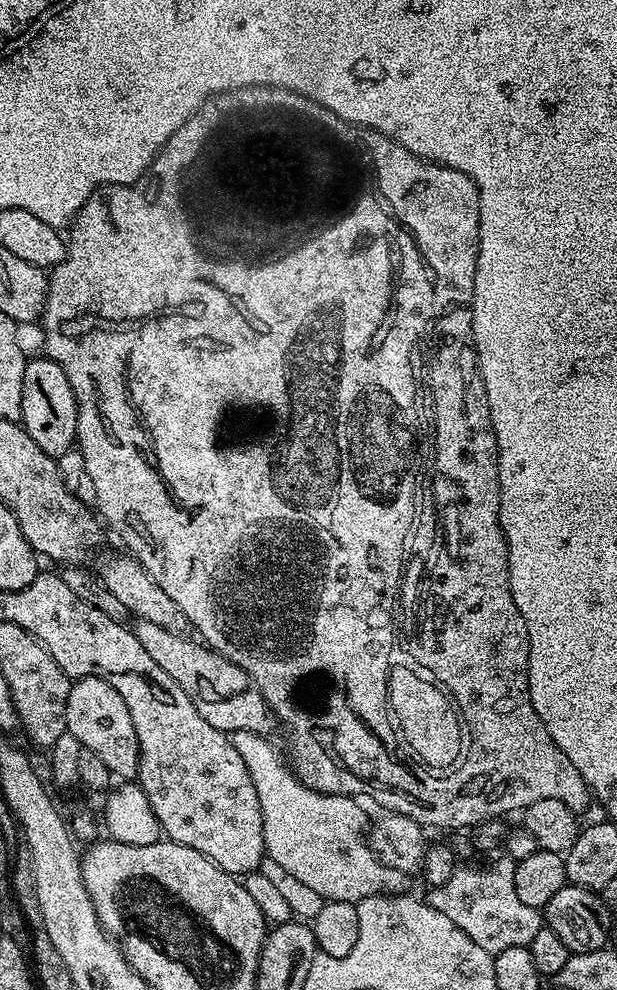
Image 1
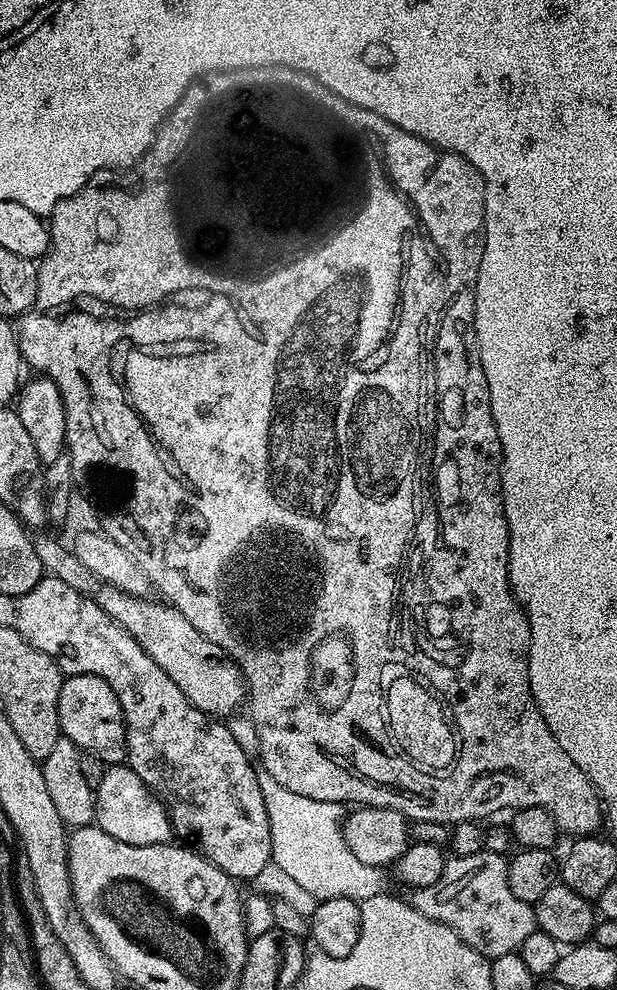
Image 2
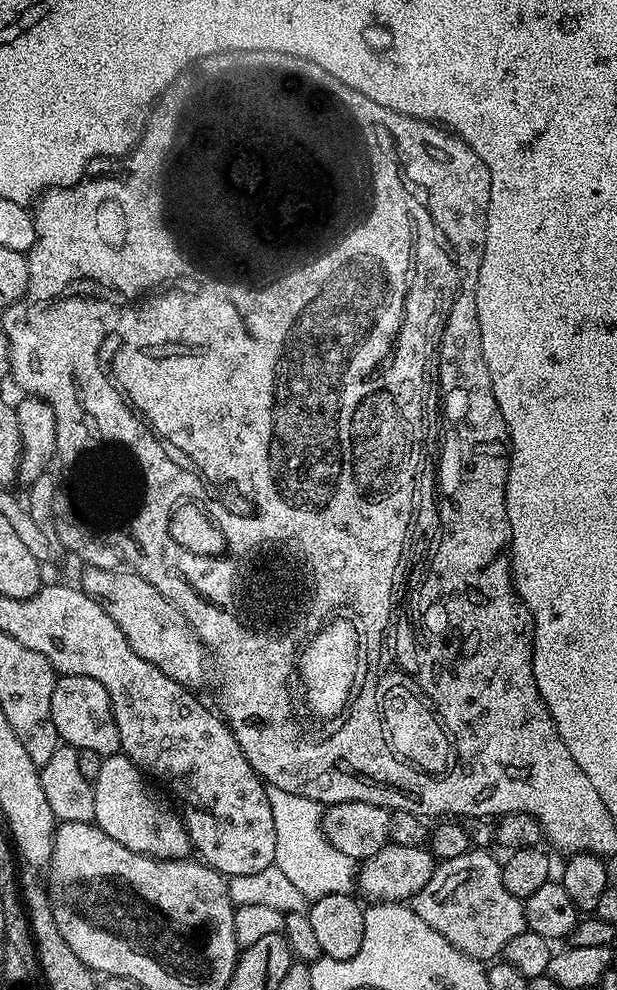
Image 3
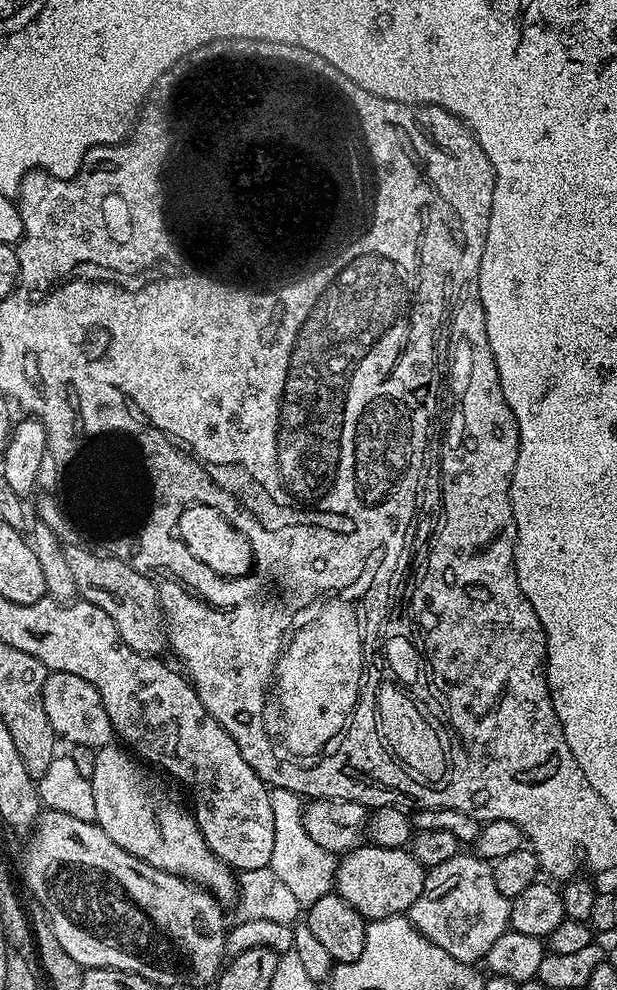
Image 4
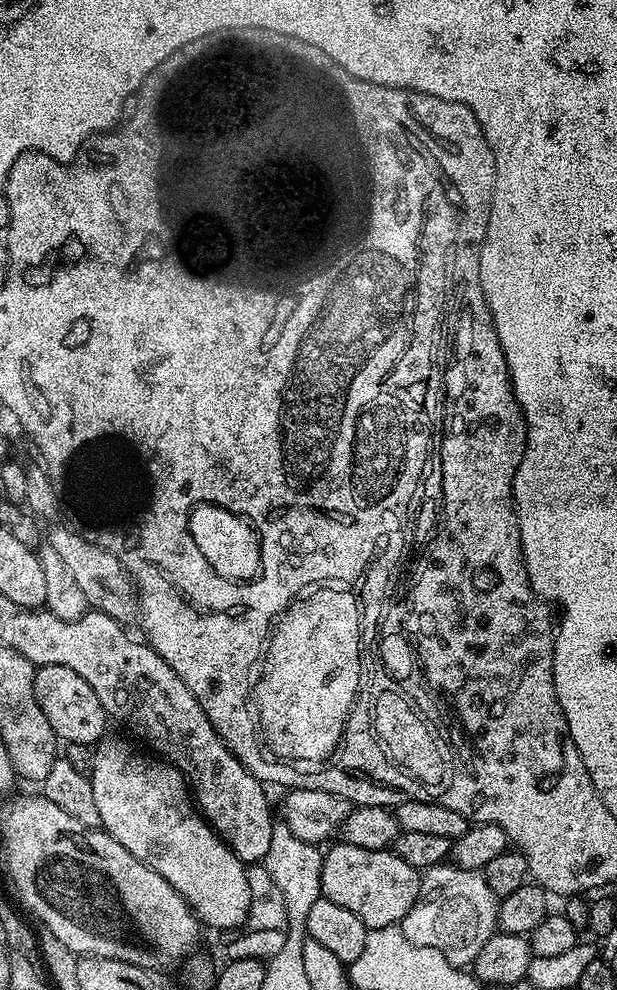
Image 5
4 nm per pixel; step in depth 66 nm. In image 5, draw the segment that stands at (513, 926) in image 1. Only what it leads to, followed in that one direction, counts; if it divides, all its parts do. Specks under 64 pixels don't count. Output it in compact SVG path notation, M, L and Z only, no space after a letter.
M451 862L435 864L421 875L418 898L414 906L410 906L410 910L404 915L398 927L404 938L414 946L426 946L430 950L438 950L438 954L442 954L446 962L450 962L455 968L463 969L471 965L476 959L478 950L482 950L488 939L496 935L497 903L498 897L490 890L483 871L475 872L459 868L457 864Z

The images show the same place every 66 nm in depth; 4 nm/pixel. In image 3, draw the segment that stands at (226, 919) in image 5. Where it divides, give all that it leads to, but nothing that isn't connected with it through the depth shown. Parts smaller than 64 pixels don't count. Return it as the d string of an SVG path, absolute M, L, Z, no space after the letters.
M106 756L94 781L94 823L110 834L114 842L122 842L126 850L165 860L182 860L193 847L181 813L177 809L175 812L167 799L169 797L128 756Z

